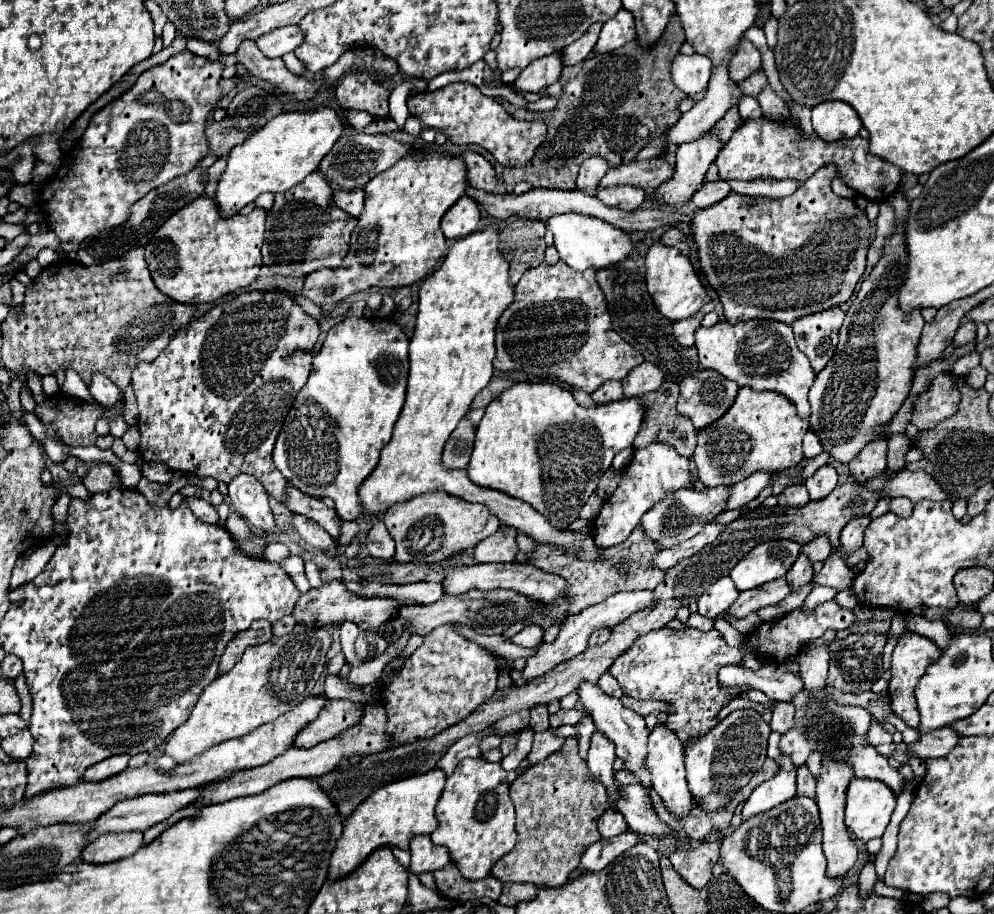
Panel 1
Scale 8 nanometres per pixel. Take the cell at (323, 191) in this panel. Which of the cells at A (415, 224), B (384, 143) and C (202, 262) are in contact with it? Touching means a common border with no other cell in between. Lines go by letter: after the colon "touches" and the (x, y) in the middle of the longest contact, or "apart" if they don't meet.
A: touches (343, 259)
B: touches (325, 177)
C: touches (263, 237)

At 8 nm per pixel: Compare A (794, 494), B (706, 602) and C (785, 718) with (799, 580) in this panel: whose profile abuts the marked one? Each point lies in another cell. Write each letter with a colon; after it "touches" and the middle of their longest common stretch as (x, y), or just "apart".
A: apart
B: apart
C: apart

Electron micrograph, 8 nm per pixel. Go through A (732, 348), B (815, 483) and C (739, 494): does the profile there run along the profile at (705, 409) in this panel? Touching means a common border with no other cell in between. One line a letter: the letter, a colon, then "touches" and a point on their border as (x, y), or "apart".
A: touches (722, 375)
B: apart
C: apart

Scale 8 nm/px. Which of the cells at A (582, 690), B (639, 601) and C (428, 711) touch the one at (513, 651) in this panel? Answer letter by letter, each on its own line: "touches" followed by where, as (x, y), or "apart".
A: apart
B: touches (533, 653)
C: touches (472, 641)

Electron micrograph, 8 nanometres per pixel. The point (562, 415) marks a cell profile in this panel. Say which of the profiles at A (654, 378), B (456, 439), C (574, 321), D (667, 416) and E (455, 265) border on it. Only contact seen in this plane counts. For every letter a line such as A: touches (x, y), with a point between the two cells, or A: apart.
A: touches (632, 397)
B: touches (472, 447)
C: touches (535, 379)
D: touches (643, 421)
E: touches (515, 497)

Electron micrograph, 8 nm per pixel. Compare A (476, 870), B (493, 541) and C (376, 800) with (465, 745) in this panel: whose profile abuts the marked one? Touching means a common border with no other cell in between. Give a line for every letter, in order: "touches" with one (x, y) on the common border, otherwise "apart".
A: touches (459, 761)
B: apart
C: touches (443, 771)

